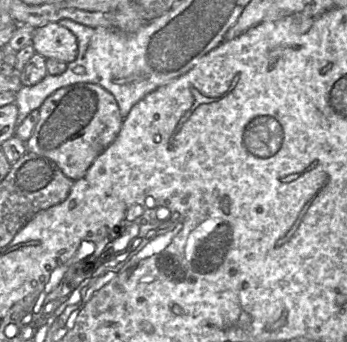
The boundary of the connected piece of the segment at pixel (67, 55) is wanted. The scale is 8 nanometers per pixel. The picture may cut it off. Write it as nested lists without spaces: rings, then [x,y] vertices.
[[[57,22],[36,28],[32,45],[35,52],[45,59],[55,59],[64,63],[74,61],[78,54],[76,36]]]

